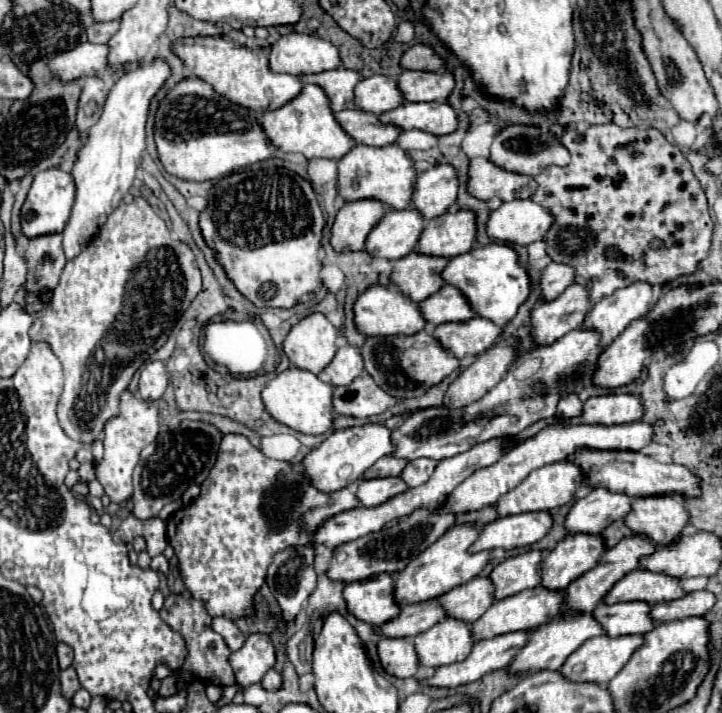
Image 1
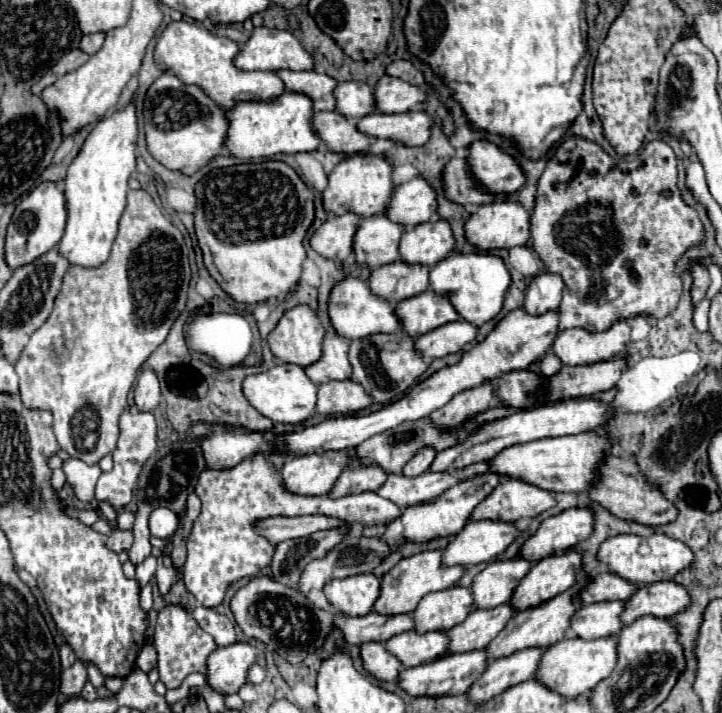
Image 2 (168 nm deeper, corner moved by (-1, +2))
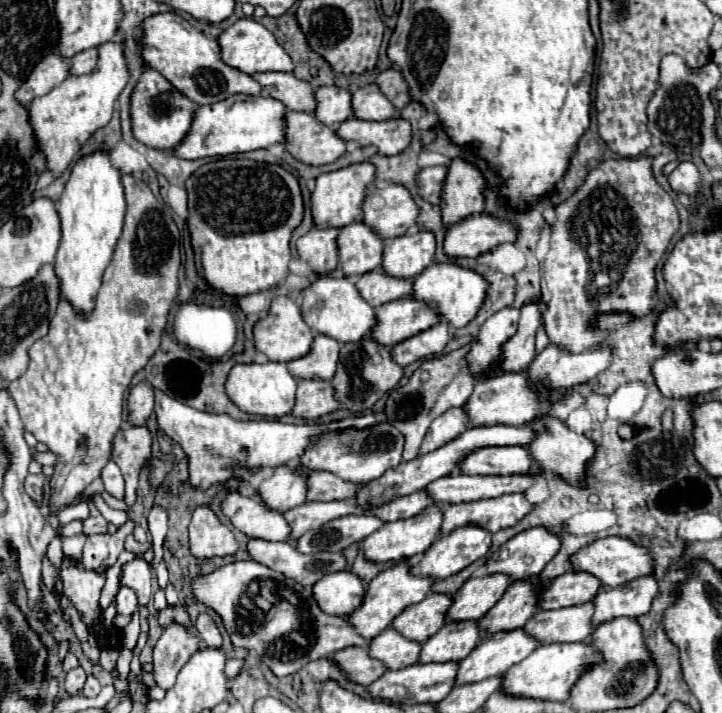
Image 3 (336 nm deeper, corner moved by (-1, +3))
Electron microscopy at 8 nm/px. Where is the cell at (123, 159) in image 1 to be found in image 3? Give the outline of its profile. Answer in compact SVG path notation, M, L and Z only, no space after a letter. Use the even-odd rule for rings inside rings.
M96 149L74 163L64 193L56 203L56 211L62 221L62 239L54 269L60 279L62 299L68 299L80 313L88 313L94 307L102 275L112 259L126 213L122 171L110 163L108 149Z

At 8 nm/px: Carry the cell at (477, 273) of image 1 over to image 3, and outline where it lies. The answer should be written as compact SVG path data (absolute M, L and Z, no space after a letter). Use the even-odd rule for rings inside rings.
M432 263L414 279L412 295L416 295L416 299L424 299L424 303L436 303L436 307L440 307L440 315L444 315L452 327L466 327L488 297L488 281L478 271L456 263Z

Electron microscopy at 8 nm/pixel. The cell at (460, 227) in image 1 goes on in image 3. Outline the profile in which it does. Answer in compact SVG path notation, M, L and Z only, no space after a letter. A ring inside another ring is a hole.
M430 231L388 239L382 269L388 271L388 275L408 275L408 279L414 279L434 261L434 253L436 239Z

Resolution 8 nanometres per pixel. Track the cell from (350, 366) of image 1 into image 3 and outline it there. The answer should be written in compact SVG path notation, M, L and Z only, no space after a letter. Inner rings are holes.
M316 335L308 355L288 363L288 369L298 379L326 379L330 381L338 367L340 343L328 335Z

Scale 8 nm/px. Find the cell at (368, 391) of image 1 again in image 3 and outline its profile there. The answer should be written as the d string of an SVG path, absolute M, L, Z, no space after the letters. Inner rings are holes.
M300 379L298 391L296 391L296 407L294 407L292 415L314 421L340 407L342 407L342 403L334 397L334 387L330 381Z

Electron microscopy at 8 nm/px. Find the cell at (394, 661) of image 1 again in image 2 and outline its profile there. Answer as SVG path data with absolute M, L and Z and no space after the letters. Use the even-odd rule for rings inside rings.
M376 642L362 644L360 646L360 656L362 656L364 670L368 674L372 674L380 682L392 682L392 680L396 680L398 672L402 670L400 660L394 658L392 654L388 654L386 648L384 648L384 644L376 644Z

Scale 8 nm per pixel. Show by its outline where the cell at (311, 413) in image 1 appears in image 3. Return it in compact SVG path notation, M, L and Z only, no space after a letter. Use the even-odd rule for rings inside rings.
M268 361L264 365L260 363L236 365L232 367L230 377L226 381L226 393L240 411L270 417L270 419L280 419L292 413L296 403L296 387L298 387L298 379L288 371L288 365L274 363L274 361Z

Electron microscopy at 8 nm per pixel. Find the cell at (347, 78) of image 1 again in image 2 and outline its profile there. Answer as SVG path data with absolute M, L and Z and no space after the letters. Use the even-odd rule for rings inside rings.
M284 70L276 74L280 76L280 80L284 80L288 92L304 92L304 96L312 96L312 106L316 110L334 110L336 106L332 96L332 90L336 86L334 78L326 74L318 74L314 70L308 72Z

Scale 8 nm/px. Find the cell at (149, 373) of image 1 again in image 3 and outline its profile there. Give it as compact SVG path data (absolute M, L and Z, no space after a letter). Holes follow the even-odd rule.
M138 383L128 395L128 413L134 425L144 425L154 411L154 389L148 383Z

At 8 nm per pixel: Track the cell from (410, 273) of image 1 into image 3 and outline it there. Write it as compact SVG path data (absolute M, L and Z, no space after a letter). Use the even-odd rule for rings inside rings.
M374 269L370 273L364 273L356 283L360 295L372 303L372 307L378 307L382 303L408 297L412 293L412 281L410 279L398 279L392 275L386 275L382 269Z

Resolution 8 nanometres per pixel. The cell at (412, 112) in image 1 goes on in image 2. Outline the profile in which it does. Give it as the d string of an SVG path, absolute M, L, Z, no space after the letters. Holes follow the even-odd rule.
M410 110L402 114L368 114L358 120L356 128L368 136L394 140L404 146L422 146L430 138L432 120L424 110Z

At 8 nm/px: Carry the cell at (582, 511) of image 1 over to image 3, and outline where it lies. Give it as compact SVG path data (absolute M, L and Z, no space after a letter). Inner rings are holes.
M532 527L506 541L486 563L488 573L504 571L516 579L538 575L546 563L560 551L562 541L546 527Z

